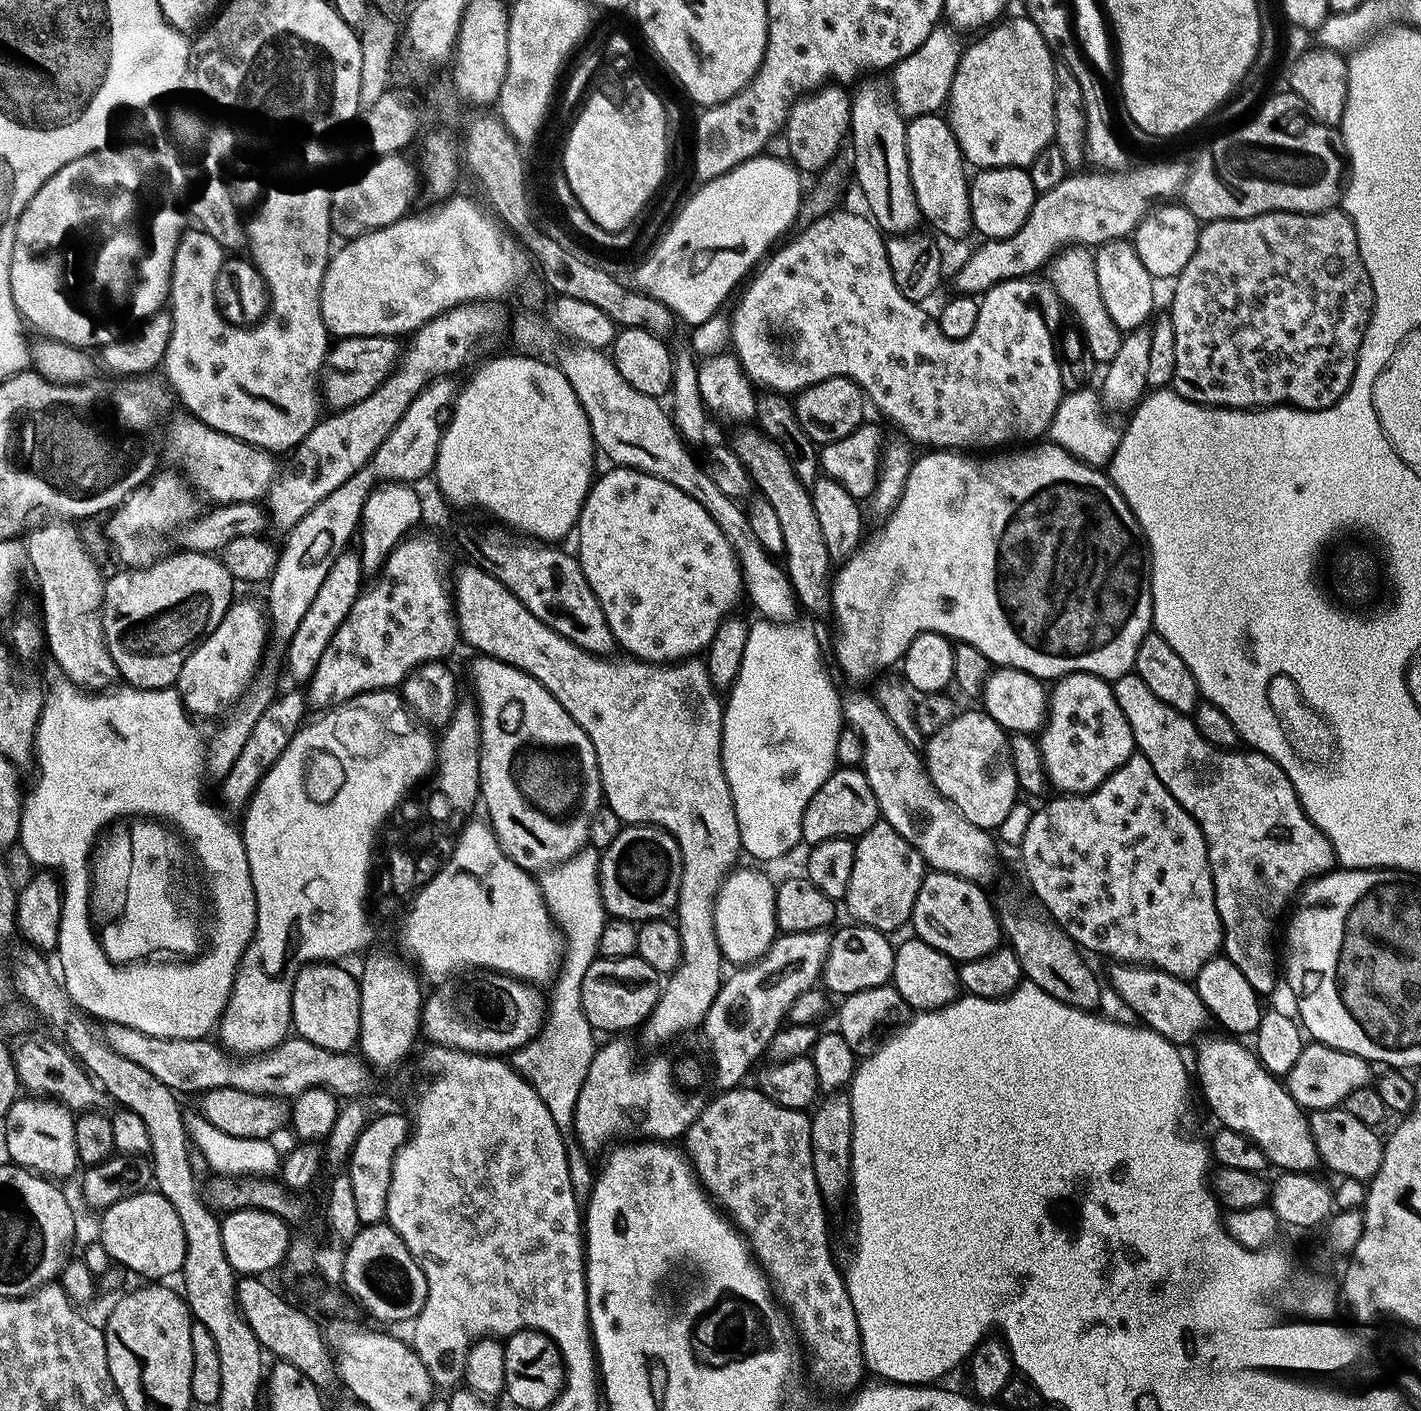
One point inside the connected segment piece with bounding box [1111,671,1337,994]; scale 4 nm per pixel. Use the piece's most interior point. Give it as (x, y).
(1262, 848)

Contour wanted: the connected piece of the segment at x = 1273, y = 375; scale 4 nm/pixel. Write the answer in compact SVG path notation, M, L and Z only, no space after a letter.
M1329 210L1326 212L1267 212L1261 216L1246 218L1245 220L1214 220L1205 223L1200 230L1198 246L1194 250L1194 254L1190 254L1190 262L1186 262L1186 266L1180 272L1180 275L1175 277L1175 284L1176 293L1172 296L1172 309L1170 309L1172 325L1174 326L1174 378L1170 387L1172 391L1177 392L1182 398L1186 398L1195 404L1205 404L1208 408L1255 410L1258 408L1271 408L1273 406L1291 406L1293 408L1305 408L1313 412L1319 408L1334 406L1334 402L1338 402L1346 394L1346 390L1354 378L1358 350L1362 346L1362 338L1366 334L1366 326L1372 317L1372 305L1375 304L1376 299L1374 298L1372 283L1370 282L1370 274L1366 270L1366 266L1362 262L1362 254L1358 250L1358 234L1354 230L1354 222L1343 210Z

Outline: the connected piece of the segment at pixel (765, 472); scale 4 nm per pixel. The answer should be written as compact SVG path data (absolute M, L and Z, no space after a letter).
M744 426L736 436L736 441L731 441L730 447L736 453L737 458L746 466L749 479L760 490L759 495L766 502L770 502L774 514L778 517L778 523L782 525L782 542L784 543L783 559L788 560L786 571L788 580L792 584L792 590L801 609L808 612L825 612L827 613L832 606L832 589L830 587L830 577L834 572L834 561L828 555L826 550L826 538L822 538L822 526L818 523L818 513L814 511L814 502L809 485L803 484L799 480L790 459L787 458L783 450L756 426Z

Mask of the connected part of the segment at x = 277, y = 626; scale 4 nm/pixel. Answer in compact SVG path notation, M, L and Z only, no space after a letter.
M441 378L426 385L418 398L410 402L406 414L402 414L382 446L378 446L371 461L363 464L342 486L328 494L301 522L289 529L284 548L282 544L275 570L266 586L269 602L266 604L266 614L271 639L273 636L281 644L287 644L292 639L333 562L349 547L350 538L355 537L363 506L373 488L385 482L412 486L417 483L415 480L422 479L427 472L429 475L435 469L442 435L440 415L449 411L458 391L457 385L452 385L452 382L451 379Z

